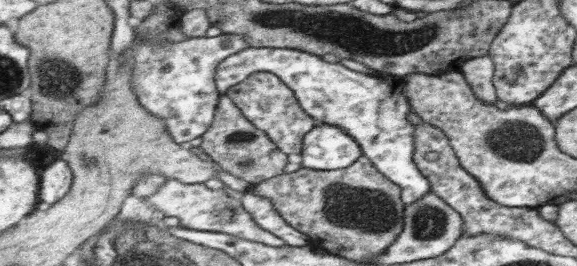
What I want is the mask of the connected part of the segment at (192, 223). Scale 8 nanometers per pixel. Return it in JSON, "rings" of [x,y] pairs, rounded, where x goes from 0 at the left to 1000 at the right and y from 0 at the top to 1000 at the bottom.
{"rings":[[[293,673],[276,726],[269,726],[262,748],[255,741],[250,752],[255,771],[262,763],[269,793],[276,786],[289,812],[312,816],[315,850],[329,861],[333,876],[397,880],[473,929],[496,917],[490,895],[480,891],[466,865],[452,861],[452,850],[438,831],[437,805],[421,782],[416,752],[395,737],[388,714],[366,714],[355,692],[326,692],[307,673]]]}

